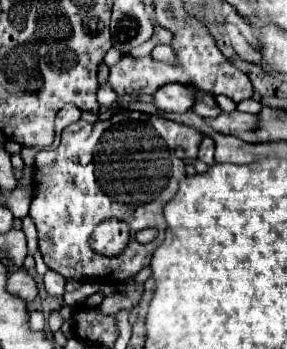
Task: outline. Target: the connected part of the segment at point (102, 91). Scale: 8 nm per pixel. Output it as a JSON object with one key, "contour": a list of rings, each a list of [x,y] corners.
{"contour":[[[104,83],[104,85],[98,87],[98,103],[102,107],[106,107],[106,109],[112,107],[112,103],[116,103],[116,99],[118,99],[118,95],[114,93],[114,89],[108,87],[108,83]]]}

